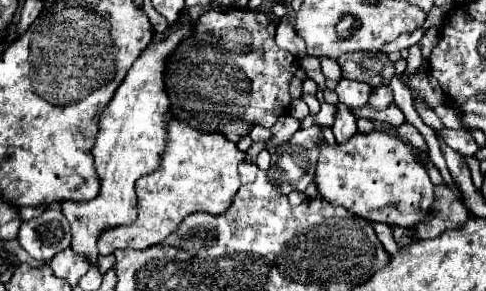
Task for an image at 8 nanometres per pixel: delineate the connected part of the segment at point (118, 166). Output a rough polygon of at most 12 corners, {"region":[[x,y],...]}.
{"region":[[192,22],[148,46],[100,116],[100,194],[66,202],[72,250],[98,266],[100,236],[138,216],[170,114],[162,64]]}

